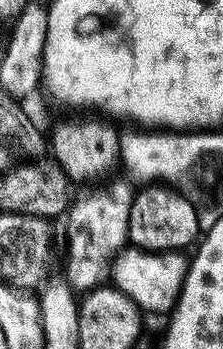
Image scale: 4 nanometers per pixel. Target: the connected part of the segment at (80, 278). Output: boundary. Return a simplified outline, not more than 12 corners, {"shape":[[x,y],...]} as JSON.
{"shape":[[135,186],[86,187],[70,202],[66,273],[75,294],[107,280],[127,248]]}

